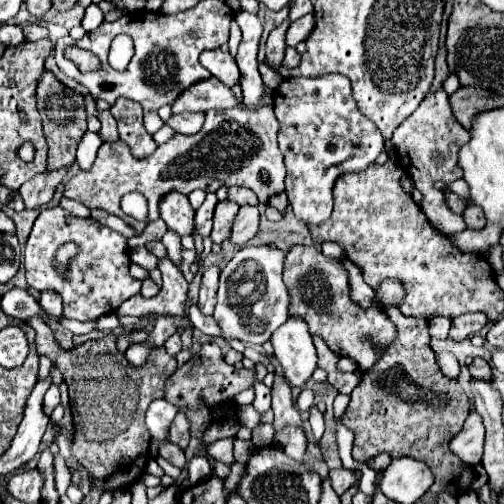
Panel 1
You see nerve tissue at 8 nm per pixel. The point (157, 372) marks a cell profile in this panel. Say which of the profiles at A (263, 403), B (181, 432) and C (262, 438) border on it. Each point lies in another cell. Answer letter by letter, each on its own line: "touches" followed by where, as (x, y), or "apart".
A: apart
B: apart
C: apart

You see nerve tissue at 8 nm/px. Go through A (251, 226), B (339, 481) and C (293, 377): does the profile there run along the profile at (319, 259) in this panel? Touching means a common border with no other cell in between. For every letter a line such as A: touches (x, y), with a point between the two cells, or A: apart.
A: apart
B: apart
C: touches (304, 322)

